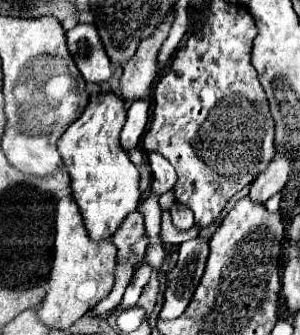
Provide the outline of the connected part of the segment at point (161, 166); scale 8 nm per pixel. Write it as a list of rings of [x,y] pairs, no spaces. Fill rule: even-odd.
[[[151,152],[149,154],[149,164],[151,164],[151,172],[153,172],[153,190],[155,194],[163,194],[167,190],[171,190],[175,186],[175,168],[171,166],[171,162],[167,158],[163,158],[163,154],[159,152]]]

